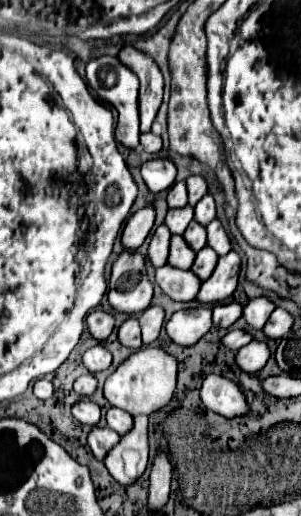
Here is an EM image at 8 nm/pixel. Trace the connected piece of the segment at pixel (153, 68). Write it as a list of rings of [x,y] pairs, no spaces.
[[[130,45],[120,49],[118,59],[122,59],[122,63],[126,63],[126,67],[130,67],[130,71],[134,71],[134,75],[138,75],[138,81],[140,81],[140,95],[138,95],[140,131],[146,133],[146,131],[150,131],[156,111],[162,103],[162,89],[164,89],[162,73],[152,57],[140,53],[138,49],[134,49]]]

